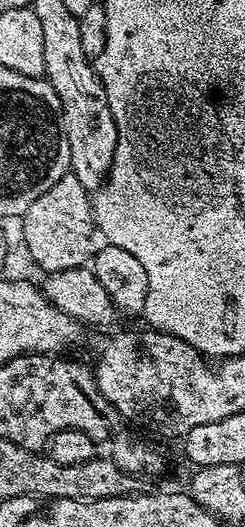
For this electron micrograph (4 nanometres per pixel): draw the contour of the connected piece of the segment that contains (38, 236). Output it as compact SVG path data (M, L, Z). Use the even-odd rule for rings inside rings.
M66 173L58 184L46 188L34 204L22 215L24 246L28 254L44 269L45 275L57 274L70 268L88 266L94 254L94 202L90 192L82 188L78 176Z

